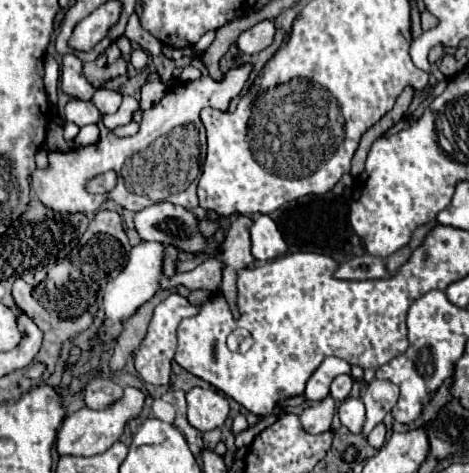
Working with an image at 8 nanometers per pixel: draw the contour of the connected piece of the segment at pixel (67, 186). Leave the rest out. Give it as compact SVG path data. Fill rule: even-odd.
M241 63L225 73L225 81L221 83L213 81L209 75L203 75L195 81L169 89L157 105L143 111L139 131L131 137L117 137L109 131L97 145L87 145L67 153L51 151L49 169L37 169L31 175L31 189L35 197L57 213L93 213L107 199L113 199L117 205L129 211L141 211L159 201L169 201L185 209L197 207L197 181L203 173L207 153L207 137L199 113L205 107L227 111L231 99L241 93L249 73L251 65ZM105 171L117 173L117 187L105 195L87 193L85 183Z

